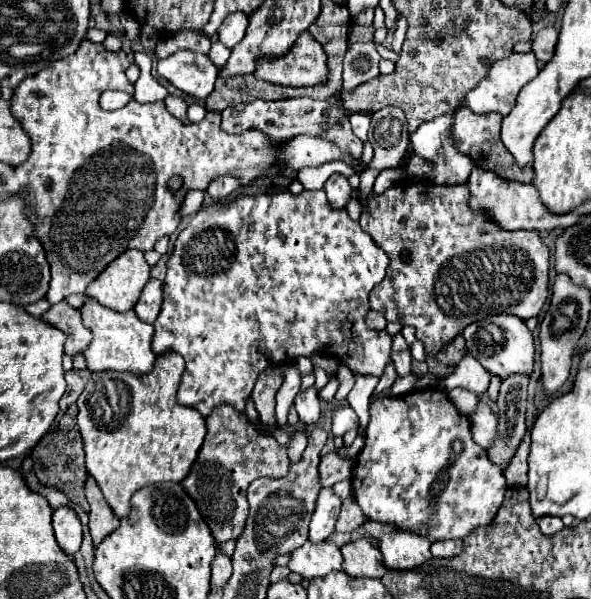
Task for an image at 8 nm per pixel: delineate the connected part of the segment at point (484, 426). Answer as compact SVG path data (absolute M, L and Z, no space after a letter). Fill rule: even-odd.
M480 401L478 407L474 409L474 413L470 415L470 425L472 425L474 441L478 441L478 445L482 445L486 449L486 445L490 445L490 441L496 433L496 425L498 425L492 409Z

